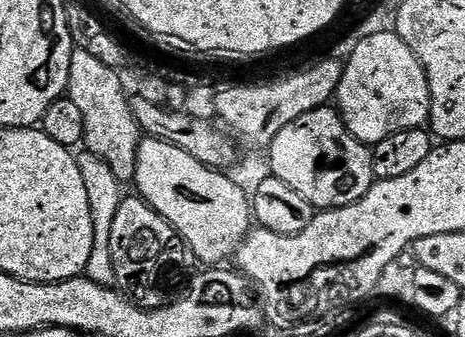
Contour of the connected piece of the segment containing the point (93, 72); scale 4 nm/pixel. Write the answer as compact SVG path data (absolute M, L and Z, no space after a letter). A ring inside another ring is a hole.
M84 48L74 49L72 54L71 72L69 73L69 89L67 96L73 103L78 105L79 112L83 115L84 120L84 147L86 151L99 156L109 168L113 170L113 175L117 178L122 186L132 185L137 174L137 152L142 140L142 133L138 128L137 121L133 118L132 105L125 92L122 75L101 61L96 60Z

